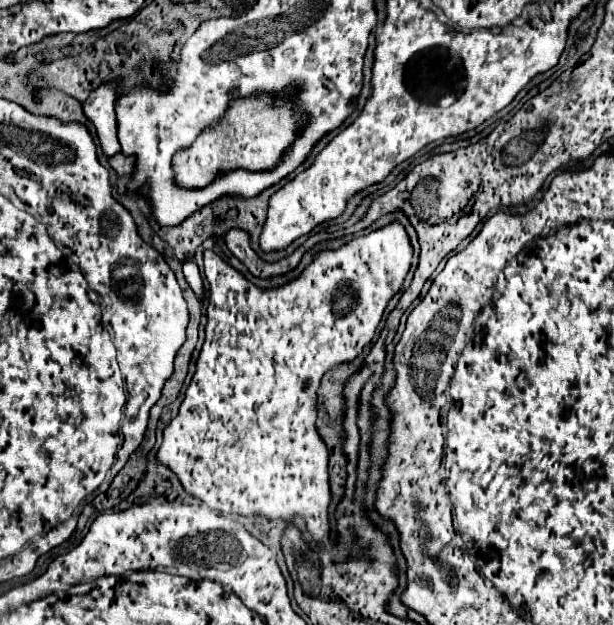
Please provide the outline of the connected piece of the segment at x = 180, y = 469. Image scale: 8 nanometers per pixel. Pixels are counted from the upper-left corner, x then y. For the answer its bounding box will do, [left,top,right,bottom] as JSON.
[159,223,413,539]

